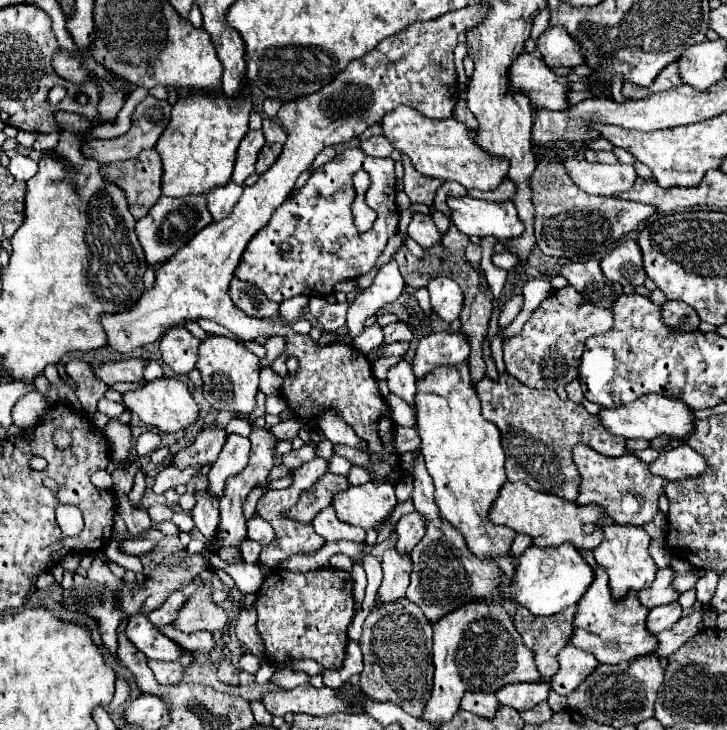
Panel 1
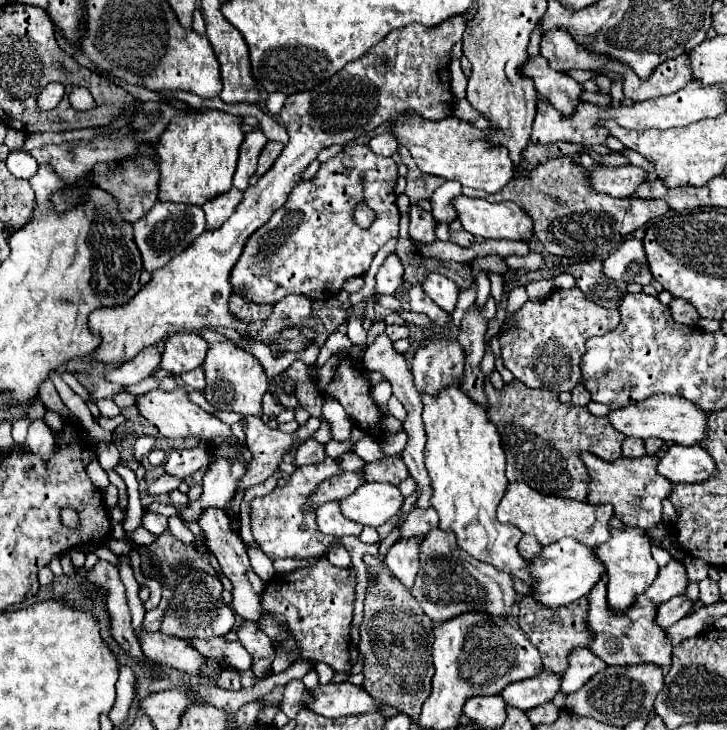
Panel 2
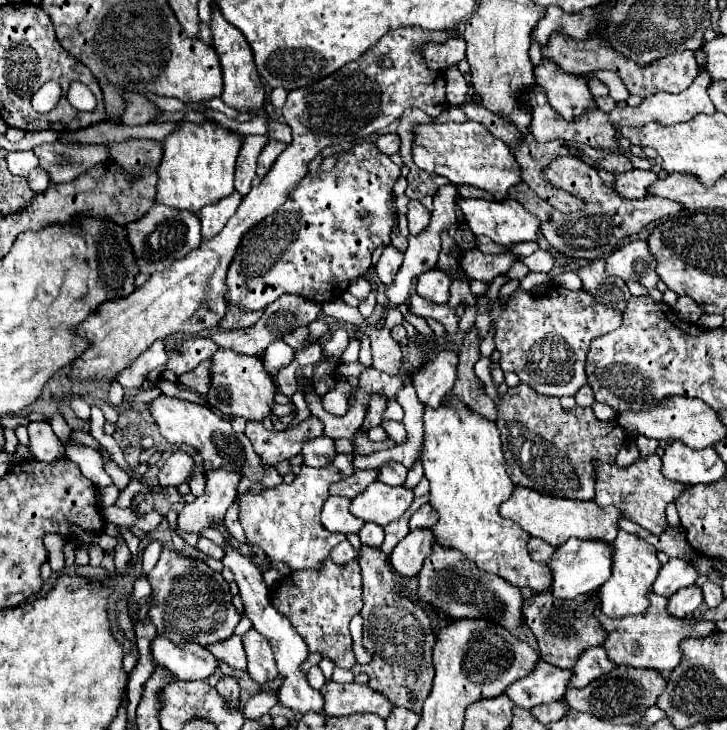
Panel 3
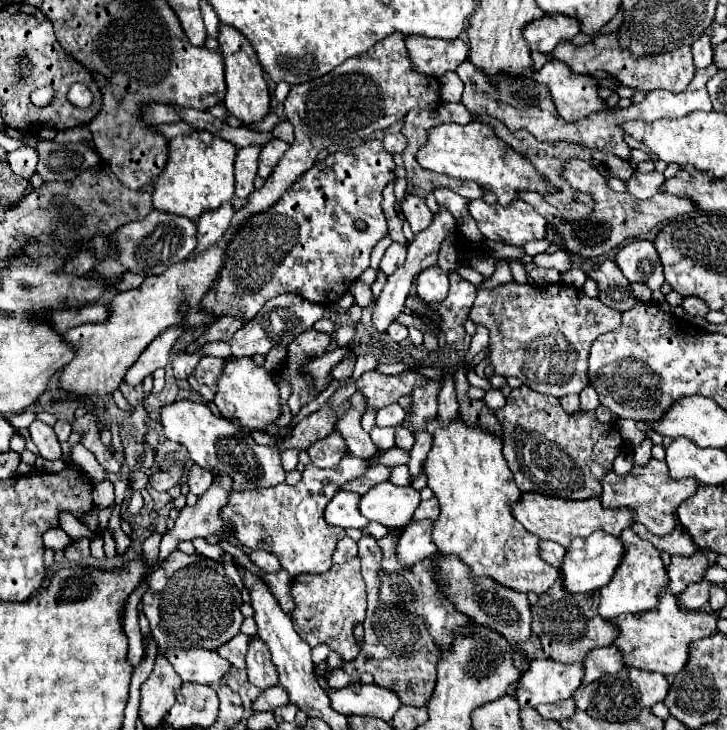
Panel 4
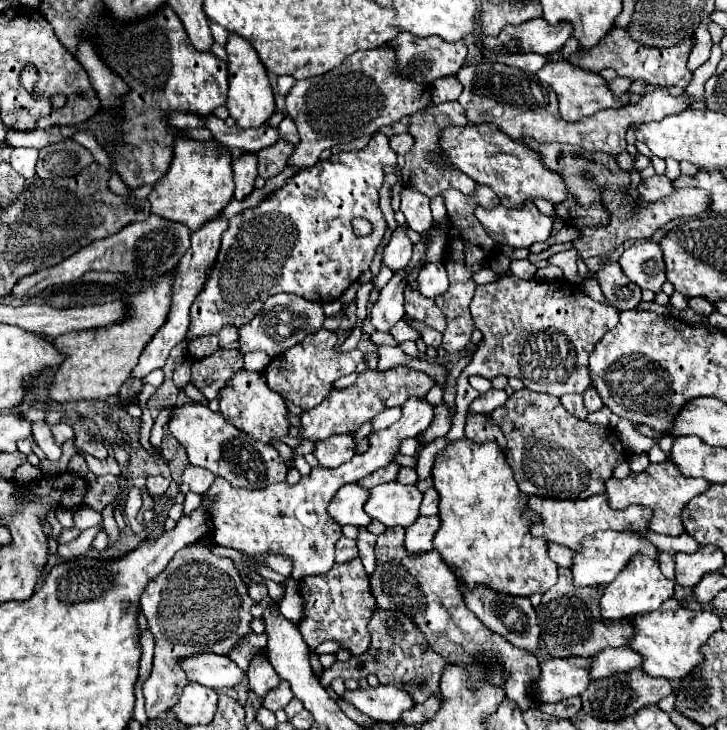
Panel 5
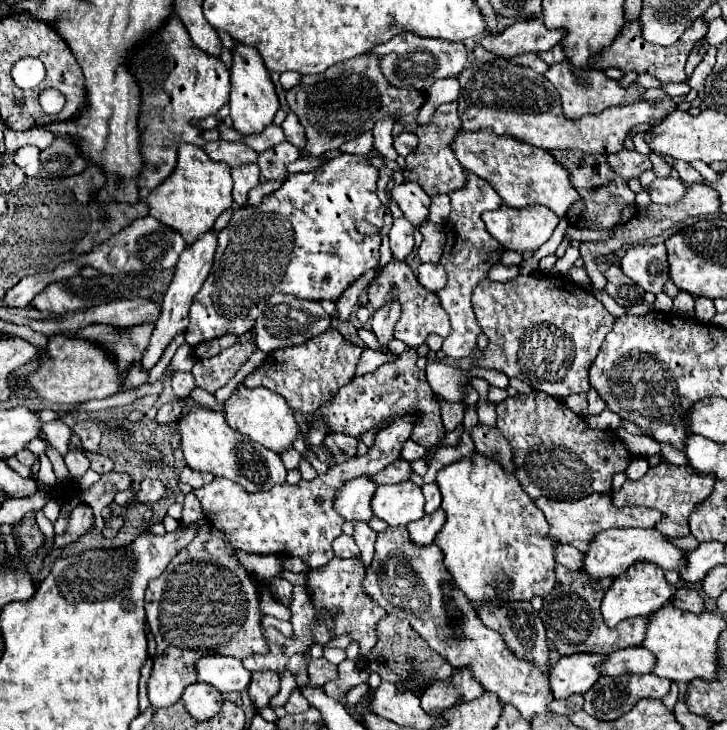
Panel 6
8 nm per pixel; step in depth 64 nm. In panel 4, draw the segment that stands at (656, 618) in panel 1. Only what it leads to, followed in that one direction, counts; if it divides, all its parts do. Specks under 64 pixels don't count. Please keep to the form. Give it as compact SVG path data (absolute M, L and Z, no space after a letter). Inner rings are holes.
M702 580L702 582L696 582L692 586L688 586L684 592L682 592L682 602L686 604L686 608L690 610L698 610L702 608L706 602L708 602L708 580Z

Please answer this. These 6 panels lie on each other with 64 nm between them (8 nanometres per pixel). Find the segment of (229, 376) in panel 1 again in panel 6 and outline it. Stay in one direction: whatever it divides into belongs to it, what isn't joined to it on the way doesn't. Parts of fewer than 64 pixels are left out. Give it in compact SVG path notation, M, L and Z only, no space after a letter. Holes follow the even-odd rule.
M238 386L236 392L226 400L226 422L230 424L232 430L252 438L254 442L274 450L276 454L282 454L286 450L292 450L292 442L298 438L300 428L294 420L294 414L290 410L290 406L286 404L286 400L278 394L272 392L268 388L246 388L246 386Z

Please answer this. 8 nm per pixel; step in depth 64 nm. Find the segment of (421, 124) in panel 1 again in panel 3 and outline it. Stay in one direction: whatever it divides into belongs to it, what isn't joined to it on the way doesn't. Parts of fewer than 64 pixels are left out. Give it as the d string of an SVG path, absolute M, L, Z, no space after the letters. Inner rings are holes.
M446 122L446 124L422 124L416 126L416 140L412 150L414 162L418 168L446 176L454 184L472 184L486 192L490 192L496 200L508 198L510 188L522 182L522 168L516 162L510 148L494 138L490 130L484 128L484 124L478 122Z

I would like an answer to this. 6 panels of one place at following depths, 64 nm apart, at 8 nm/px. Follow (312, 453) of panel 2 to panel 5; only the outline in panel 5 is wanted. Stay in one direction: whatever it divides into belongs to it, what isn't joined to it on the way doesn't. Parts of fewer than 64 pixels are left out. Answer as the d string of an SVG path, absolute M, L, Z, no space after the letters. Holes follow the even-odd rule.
M330 436L328 440L316 444L314 456L326 468L340 466L354 456L354 440L350 436Z

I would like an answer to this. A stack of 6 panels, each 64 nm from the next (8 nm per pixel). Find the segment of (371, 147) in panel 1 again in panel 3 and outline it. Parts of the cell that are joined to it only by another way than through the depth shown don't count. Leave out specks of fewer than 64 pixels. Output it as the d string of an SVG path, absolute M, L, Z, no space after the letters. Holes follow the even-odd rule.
M382 134L378 140L376 140L376 146L380 152L392 156L400 150L400 136L398 134Z

